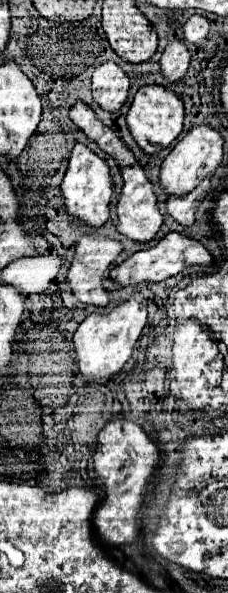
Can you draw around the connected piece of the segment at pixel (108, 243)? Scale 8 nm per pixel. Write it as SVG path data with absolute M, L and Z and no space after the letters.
M84 235L76 245L72 265L66 275L66 283L80 303L92 307L106 307L108 295L102 289L108 267L122 253L122 243L108 237Z

